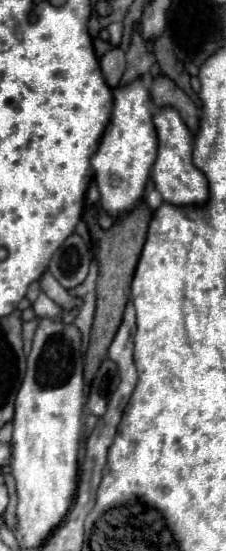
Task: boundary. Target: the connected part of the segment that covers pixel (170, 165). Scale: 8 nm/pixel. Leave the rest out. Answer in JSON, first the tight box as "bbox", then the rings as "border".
{"bbox":[153,110,209,206],"border":[[[161,110],[155,118],[155,128],[159,134],[159,154],[153,164],[153,182],[167,204],[173,206],[201,206],[209,200],[209,184],[205,174],[193,164],[193,134],[183,124],[177,110]]]}

